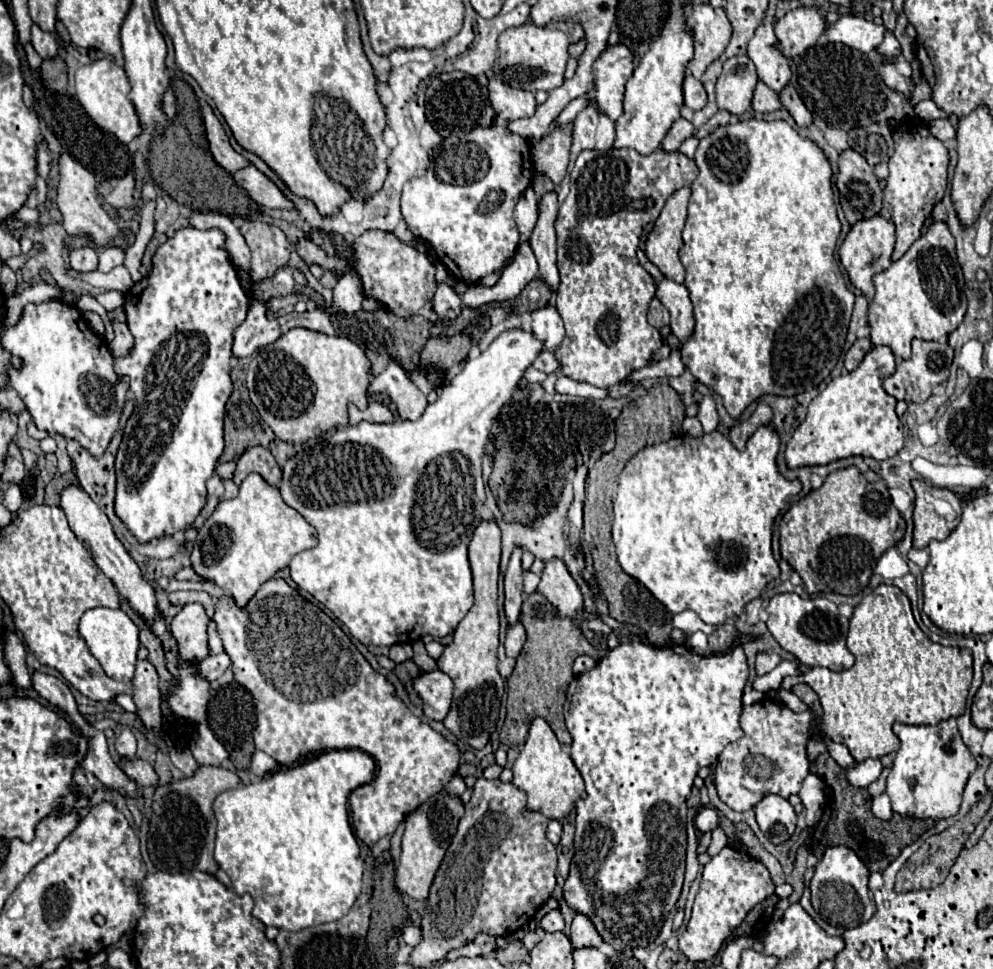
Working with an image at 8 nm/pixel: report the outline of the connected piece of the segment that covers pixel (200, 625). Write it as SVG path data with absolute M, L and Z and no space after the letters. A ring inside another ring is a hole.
M184 604L182 610L172 618L170 630L180 644L180 656L184 660L204 660L208 652L208 616L202 604Z

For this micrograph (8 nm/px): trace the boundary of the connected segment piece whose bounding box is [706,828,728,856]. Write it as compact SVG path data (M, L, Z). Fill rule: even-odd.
M716 828L716 830L712 830L712 844L708 846L706 854L708 854L708 856L716 856L726 844L728 844L728 840L726 840L722 828Z

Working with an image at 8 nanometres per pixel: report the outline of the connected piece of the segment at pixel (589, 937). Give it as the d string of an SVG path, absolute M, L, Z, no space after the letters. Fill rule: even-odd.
M576 914L574 920L572 920L570 942L572 942L574 950L578 950L578 948L590 948L590 946L592 948L600 948L602 946L600 934L596 932L596 928L592 928L592 922L586 916L580 916L580 914Z

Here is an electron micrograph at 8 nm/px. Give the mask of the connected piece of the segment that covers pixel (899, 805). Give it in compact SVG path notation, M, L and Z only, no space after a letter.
M896 722L894 734L902 744L886 780L886 794L892 800L892 810L914 818L934 820L954 816L960 810L964 784L976 770L976 760L962 742L960 732L952 730L948 722L938 722L934 726L910 726Z

